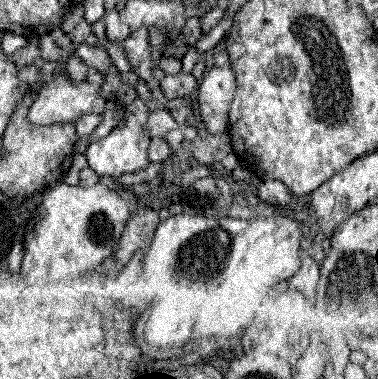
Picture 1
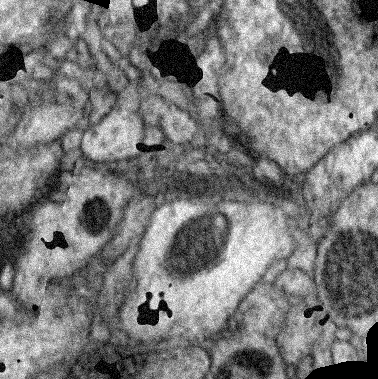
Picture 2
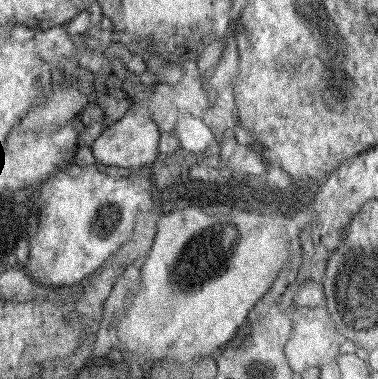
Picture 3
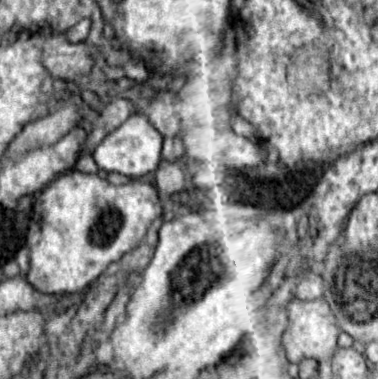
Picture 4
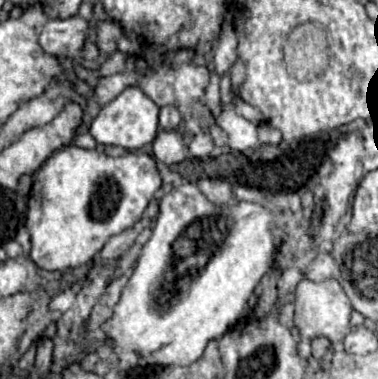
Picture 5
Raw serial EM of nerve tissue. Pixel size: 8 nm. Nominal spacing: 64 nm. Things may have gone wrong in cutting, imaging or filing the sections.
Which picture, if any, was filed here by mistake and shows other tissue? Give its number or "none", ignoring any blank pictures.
none

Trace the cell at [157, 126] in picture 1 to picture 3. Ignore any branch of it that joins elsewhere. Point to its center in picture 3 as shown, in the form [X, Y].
[196, 136]

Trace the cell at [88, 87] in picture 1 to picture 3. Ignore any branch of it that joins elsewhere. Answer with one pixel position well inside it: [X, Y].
[65, 105]

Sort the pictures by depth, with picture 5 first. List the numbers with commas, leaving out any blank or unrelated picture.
5, 4, 3, 2, 1

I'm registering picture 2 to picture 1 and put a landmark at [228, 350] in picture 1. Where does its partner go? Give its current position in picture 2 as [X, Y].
[215, 330]

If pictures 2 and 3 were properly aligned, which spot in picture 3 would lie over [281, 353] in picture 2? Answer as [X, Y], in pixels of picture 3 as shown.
[288, 364]

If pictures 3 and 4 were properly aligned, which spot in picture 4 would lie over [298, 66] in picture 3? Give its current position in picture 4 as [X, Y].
[296, 58]

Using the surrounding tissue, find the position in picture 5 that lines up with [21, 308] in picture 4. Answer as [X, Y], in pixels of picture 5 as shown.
[26, 286]

